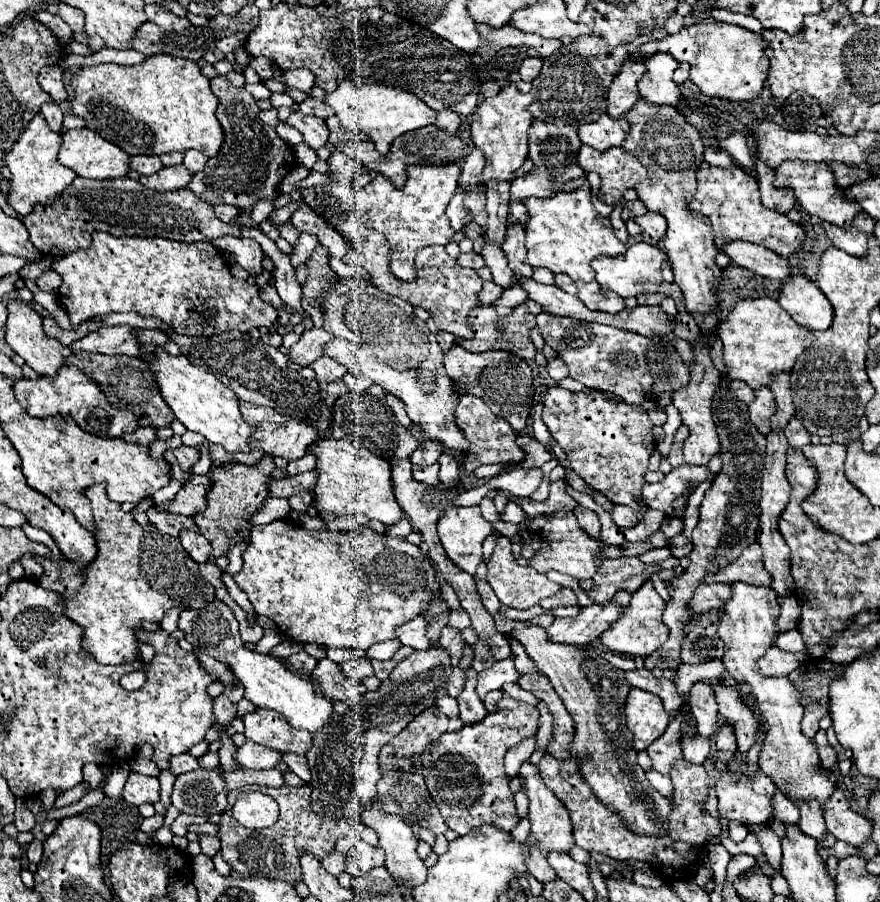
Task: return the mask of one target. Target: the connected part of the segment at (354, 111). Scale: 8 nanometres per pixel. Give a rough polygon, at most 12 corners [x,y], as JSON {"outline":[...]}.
{"outline":[[340,80],[324,102],[380,154],[434,124],[418,96]]}

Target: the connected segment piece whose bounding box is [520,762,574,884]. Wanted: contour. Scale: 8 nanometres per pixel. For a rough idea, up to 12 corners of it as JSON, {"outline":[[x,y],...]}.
{"outline":[[524,762],[522,788],[528,796],[528,874],[556,880],[546,854],[574,846],[572,822],[562,800]]}

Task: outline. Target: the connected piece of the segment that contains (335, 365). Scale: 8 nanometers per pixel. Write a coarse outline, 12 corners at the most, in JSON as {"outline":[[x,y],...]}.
{"outline":[[326,355],[310,368],[320,384],[347,373],[345,366]]}

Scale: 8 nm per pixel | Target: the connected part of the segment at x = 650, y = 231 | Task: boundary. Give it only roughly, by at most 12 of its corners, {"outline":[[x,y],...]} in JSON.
{"outline":[[656,212],[636,222],[652,240],[664,238],[666,220]]}

